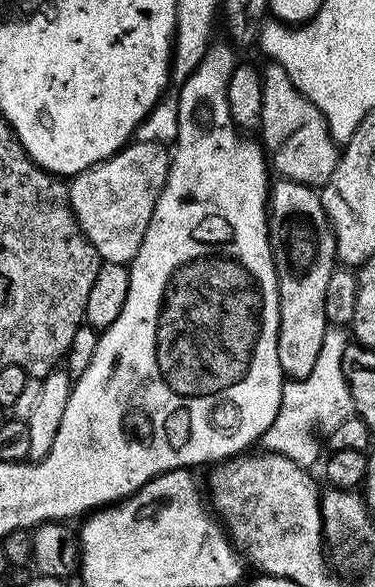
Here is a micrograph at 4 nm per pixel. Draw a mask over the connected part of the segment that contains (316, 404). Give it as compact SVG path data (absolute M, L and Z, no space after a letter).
M329 327L328 333L322 338L322 350L318 350L314 370L310 370L306 378L285 383L278 418L274 418L270 430L266 430L262 437L263 447L267 451L282 454L307 469L313 467L316 459L321 459L320 448L312 441L312 428L320 427L324 428L325 433L333 432L354 415L348 383L342 374L342 354L349 343L349 333L343 327Z

